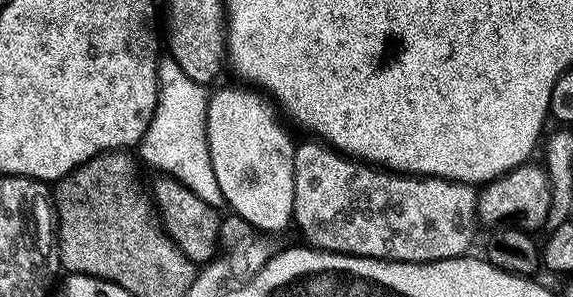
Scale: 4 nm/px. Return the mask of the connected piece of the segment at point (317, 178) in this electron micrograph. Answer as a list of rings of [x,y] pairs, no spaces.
[[[310,141],[314,143],[299,142],[294,149],[294,217],[293,222],[298,223],[307,244],[317,247],[320,251],[335,251],[341,255],[355,255],[369,259],[391,259],[397,263],[431,263],[445,259],[460,259],[467,254],[466,251],[474,243],[474,226],[479,226],[478,197],[479,192],[471,184],[457,183],[454,179],[435,179],[433,177],[419,177],[405,173],[395,173],[373,163],[363,163],[353,157],[347,157],[323,141]]]

